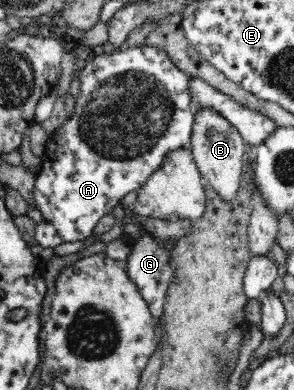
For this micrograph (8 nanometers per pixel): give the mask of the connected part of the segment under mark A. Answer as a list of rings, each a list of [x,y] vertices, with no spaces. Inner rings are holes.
[[[147,45],[128,48],[125,51],[120,49],[107,53],[96,51],[96,55],[87,61],[79,78],[81,92],[76,98],[73,114],[65,118],[63,125],[49,136],[45,151],[41,156],[40,170],[35,178],[34,204],[43,216],[43,222],[36,225],[35,240],[41,247],[55,248],[61,243],[75,243],[76,241],[86,240],[90,235],[93,235],[93,230],[99,220],[108,213],[112,213],[114,207],[120,204],[125,195],[143,188],[147,179],[151,177],[151,173],[155,173],[163,165],[163,159],[169,155],[169,151],[179,149],[179,147],[183,147],[185,143],[191,141],[196,112],[190,96],[190,77],[169,59],[165,51]]]

